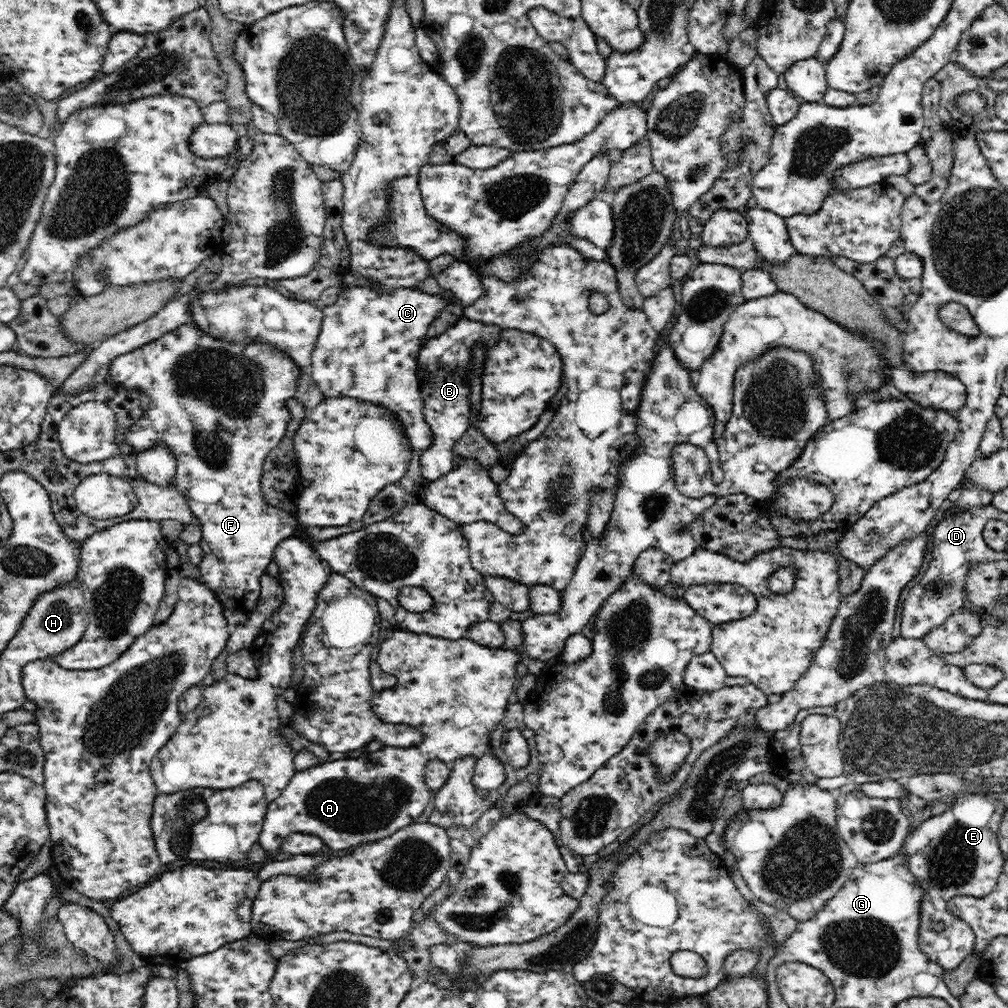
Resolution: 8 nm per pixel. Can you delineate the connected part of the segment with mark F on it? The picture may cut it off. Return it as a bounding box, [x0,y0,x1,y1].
[109,322,303,615]

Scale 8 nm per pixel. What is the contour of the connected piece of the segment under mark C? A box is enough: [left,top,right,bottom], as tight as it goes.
[304,286,451,451]

